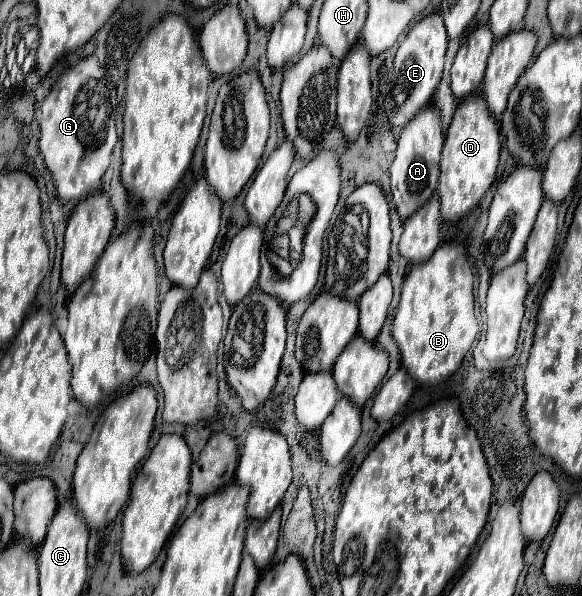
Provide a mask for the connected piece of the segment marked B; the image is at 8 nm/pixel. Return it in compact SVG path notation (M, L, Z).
M444 243L420 265L412 265L404 277L400 303L392 321L392 337L402 355L402 367L422 383L444 381L460 365L478 335L474 315L474 275L460 243Z

